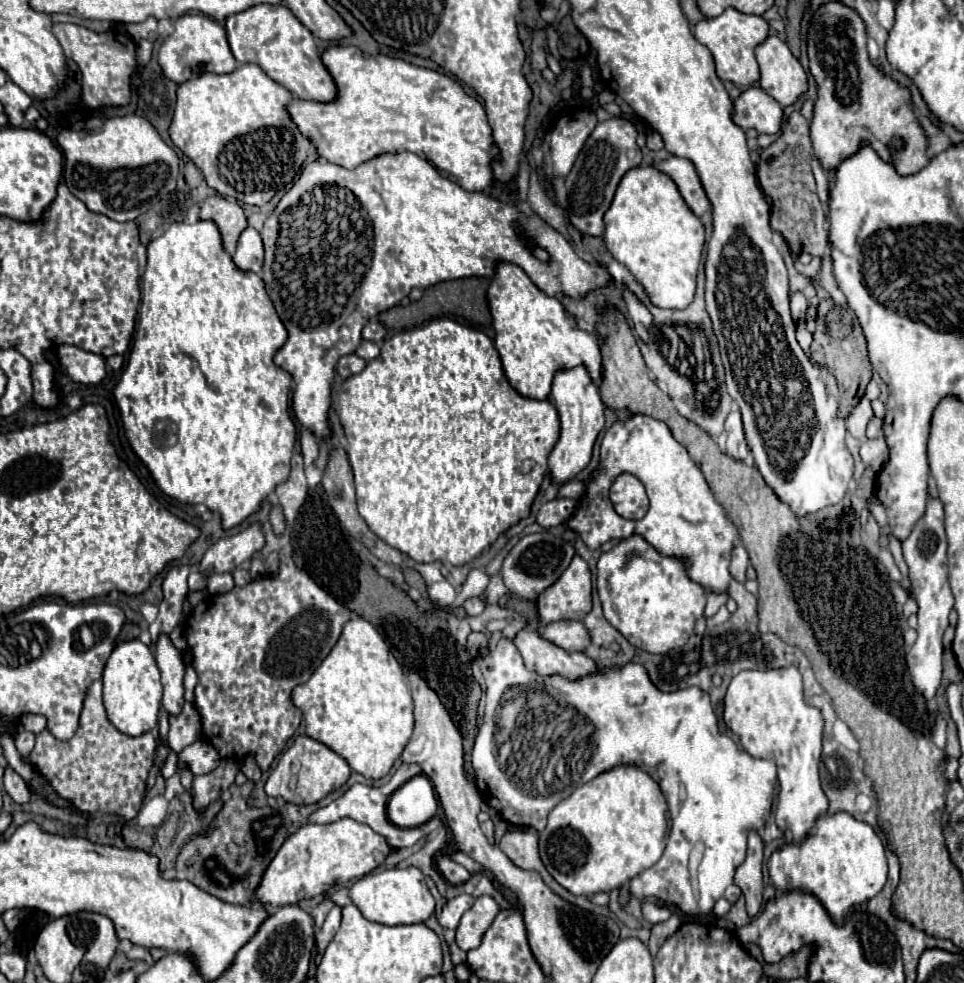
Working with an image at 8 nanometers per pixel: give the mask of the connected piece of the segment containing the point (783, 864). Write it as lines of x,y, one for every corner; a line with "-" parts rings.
835,813
835,815
821,815
817,819
815,831
799,845
787,843
781,851
773,853
769,859
769,875
779,893
789,891
807,891
819,899
833,921
841,921
855,905
861,905
875,897
885,881
887,881
887,857
881,839
873,831
871,825
853,819
849,813

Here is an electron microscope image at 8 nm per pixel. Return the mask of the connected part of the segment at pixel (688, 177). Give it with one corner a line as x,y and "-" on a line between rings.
669,157
665,161
653,161
651,165
673,179
673,183
677,185
679,193
683,195
687,207
697,217
711,211
711,203
709,203
709,199
707,199
707,195
705,195
705,191
701,187
697,171
695,171
695,167
693,167
693,163
689,159

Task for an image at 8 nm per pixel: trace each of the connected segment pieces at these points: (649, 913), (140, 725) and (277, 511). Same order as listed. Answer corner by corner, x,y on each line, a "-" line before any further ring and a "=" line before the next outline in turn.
651,901
643,903
643,915
647,921
663,921
663,909
667,909
667,907
659,907
=
139,639
119,643
107,659
103,671
103,701
109,721
129,737
139,737
147,731
153,731
159,723
161,697
163,687
159,681
159,667
149,645
141,643
=
271,505
271,513
269,513
269,523
273,527
273,533
277,537
281,537
285,533
285,515
283,509
279,505

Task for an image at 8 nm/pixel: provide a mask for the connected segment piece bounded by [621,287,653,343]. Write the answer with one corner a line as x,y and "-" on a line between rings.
621,287
621,295
623,295
623,301
625,301
625,305
627,305
629,319
633,321
633,327
635,327
637,335
641,337
641,341
647,343
647,339
649,339
649,327
653,325
653,315
651,315
651,311
649,311
647,305
645,305
635,293
631,293
627,287

